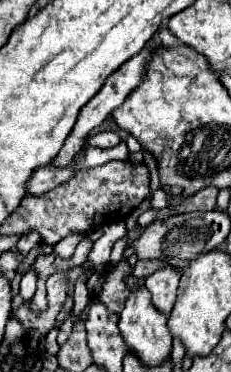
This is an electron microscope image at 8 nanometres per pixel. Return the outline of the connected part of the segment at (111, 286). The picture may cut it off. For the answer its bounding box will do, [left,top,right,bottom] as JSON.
[95,259,131,313]

